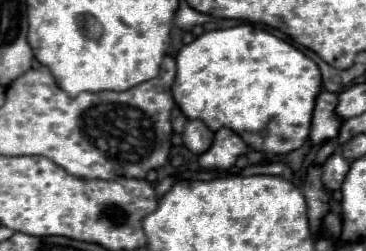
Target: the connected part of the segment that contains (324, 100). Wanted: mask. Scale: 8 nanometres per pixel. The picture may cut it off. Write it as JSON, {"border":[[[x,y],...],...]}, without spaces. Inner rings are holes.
{"border":[[[327,90],[319,92],[319,96],[315,100],[313,124],[311,124],[311,134],[309,134],[311,144],[321,144],[321,142],[337,136],[341,120],[337,116],[333,116],[335,104],[337,104],[337,94],[327,92]]]}

